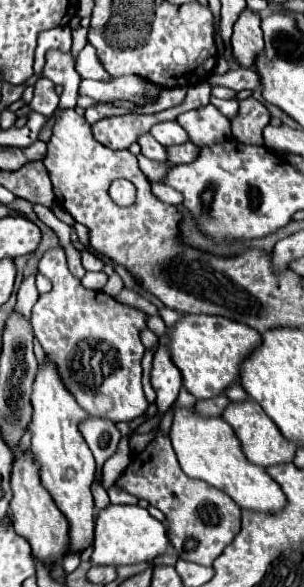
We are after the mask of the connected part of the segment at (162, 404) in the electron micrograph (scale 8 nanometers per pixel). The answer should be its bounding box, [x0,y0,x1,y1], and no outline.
[150,336,182,416]

